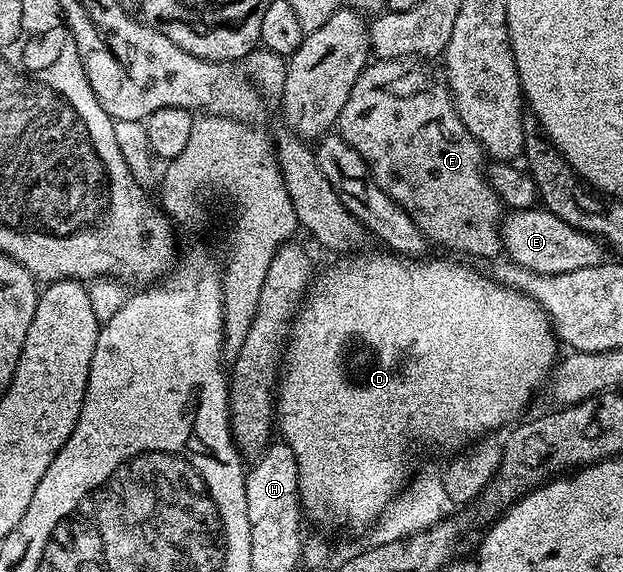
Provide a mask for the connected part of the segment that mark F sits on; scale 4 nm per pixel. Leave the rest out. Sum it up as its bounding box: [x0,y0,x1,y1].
[338,58,505,258]

